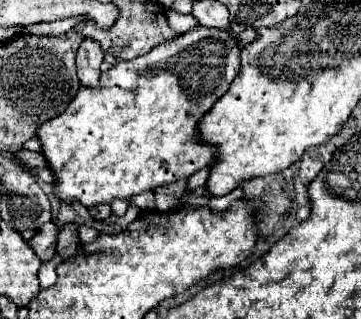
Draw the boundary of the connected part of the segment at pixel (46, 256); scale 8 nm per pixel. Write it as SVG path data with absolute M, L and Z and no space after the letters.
M47 222L41 226L41 230L29 240L29 246L35 250L35 254L41 260L51 260L55 254L55 246L57 246L57 238L59 238L59 228L55 222Z

